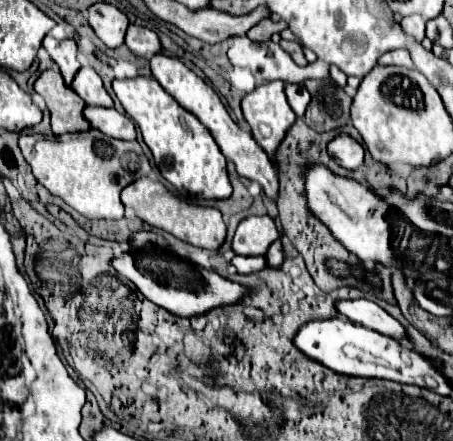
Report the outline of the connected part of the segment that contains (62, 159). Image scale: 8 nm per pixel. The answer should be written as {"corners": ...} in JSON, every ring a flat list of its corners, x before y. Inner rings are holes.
{"corners":[[87,130,87,132,71,132,63,136,55,134,21,134,19,136,19,148,27,160,27,164,33,170,33,176,55,196,65,200,73,210,77,210,85,218,123,218,123,204,119,200,119,192,123,186,131,184,133,180,147,176,151,170,151,164,147,156,143,154,143,148,137,140,117,140,109,138,99,130]]}

